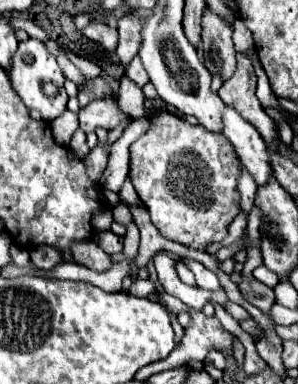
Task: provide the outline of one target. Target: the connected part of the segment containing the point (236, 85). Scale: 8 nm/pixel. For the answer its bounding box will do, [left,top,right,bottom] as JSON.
[218,54,280,152]

